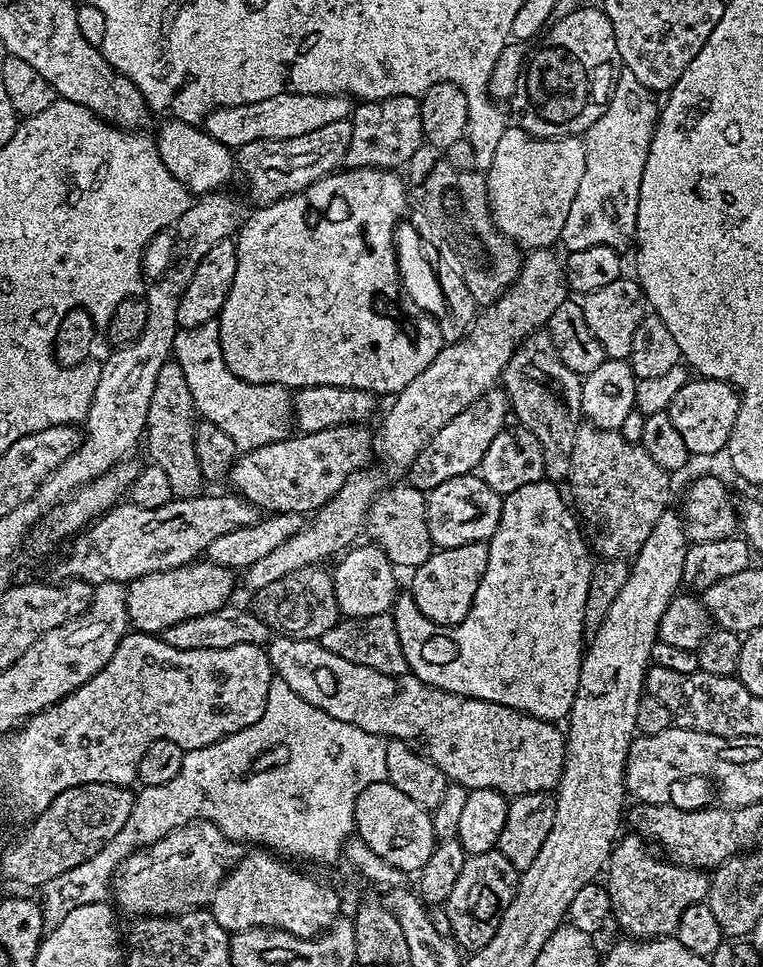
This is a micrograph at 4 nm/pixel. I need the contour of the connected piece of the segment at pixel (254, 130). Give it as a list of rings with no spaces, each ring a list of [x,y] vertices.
[[[285,90],[274,94],[274,98],[264,96],[262,102],[246,102],[242,106],[215,108],[204,117],[202,127],[210,134],[210,138],[235,150],[246,146],[246,142],[302,138],[302,134],[322,130],[322,126],[330,126],[330,122],[349,119],[353,111],[353,101],[347,95],[298,94],[294,90]]]

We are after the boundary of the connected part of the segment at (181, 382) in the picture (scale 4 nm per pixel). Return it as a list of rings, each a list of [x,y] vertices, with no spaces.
[[[170,358],[162,366],[162,370],[158,370],[158,382],[154,382],[154,394],[150,394],[148,426],[142,440],[145,445],[148,443],[147,459],[166,470],[173,497],[182,500],[201,495],[203,488],[200,487],[205,487],[206,484],[198,466],[198,454],[194,452],[192,434],[197,423],[196,403],[186,384],[182,366],[175,358]]]

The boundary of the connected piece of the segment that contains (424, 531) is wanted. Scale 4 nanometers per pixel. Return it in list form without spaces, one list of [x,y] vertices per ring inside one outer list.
[[[401,482],[397,488],[385,487],[372,501],[368,511],[367,535],[372,535],[369,537],[384,551],[386,558],[390,558],[390,562],[397,569],[415,570],[433,554],[434,545],[426,522],[427,505],[425,493],[407,482]]]

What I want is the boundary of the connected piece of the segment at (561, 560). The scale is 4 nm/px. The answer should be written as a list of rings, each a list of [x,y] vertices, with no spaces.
[[[539,480],[530,482],[530,486],[521,486],[510,495],[503,497],[502,518],[498,522],[498,530],[494,530],[491,540],[487,541],[488,561],[486,562],[486,574],[482,574],[482,582],[478,586],[478,594],[474,594],[474,602],[466,614],[466,618],[457,624],[435,624],[430,622],[418,610],[414,598],[410,594],[400,594],[396,597],[396,603],[390,613],[396,621],[398,630],[398,642],[402,642],[402,654],[408,663],[408,671],[418,677],[422,682],[434,686],[443,692],[453,692],[459,696],[473,696],[475,700],[485,700],[501,704],[507,708],[513,708],[524,712],[527,716],[537,716],[539,720],[551,720],[560,722],[568,715],[574,702],[574,694],[578,690],[578,678],[580,677],[580,663],[586,655],[586,637],[584,635],[584,607],[586,606],[586,590],[590,590],[590,574],[594,563],[590,555],[588,541],[570,507],[569,501],[560,497],[560,492],[551,480]]]

